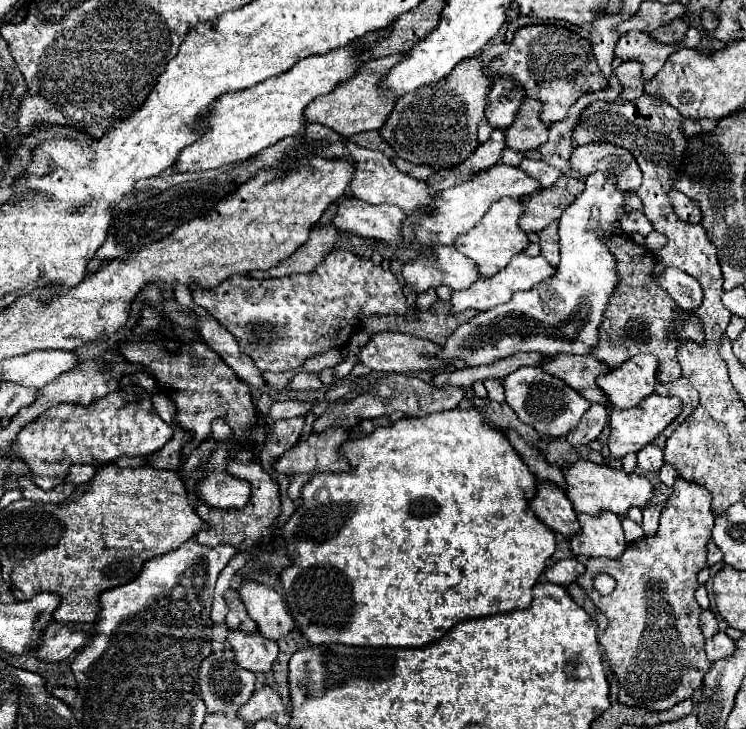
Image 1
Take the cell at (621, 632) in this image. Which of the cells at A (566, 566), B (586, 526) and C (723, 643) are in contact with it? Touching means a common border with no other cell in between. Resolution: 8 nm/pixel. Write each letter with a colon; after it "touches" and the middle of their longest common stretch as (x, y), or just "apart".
A: touches (582, 572)
B: touches (607, 557)
C: touches (705, 651)

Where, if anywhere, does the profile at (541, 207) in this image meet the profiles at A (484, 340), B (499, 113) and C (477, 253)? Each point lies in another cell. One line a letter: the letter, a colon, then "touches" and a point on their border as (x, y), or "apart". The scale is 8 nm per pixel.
A: touches (574, 200)
B: apart
C: touches (520, 216)

